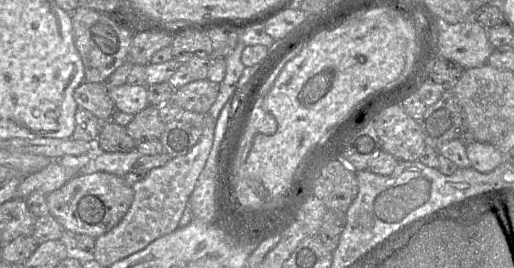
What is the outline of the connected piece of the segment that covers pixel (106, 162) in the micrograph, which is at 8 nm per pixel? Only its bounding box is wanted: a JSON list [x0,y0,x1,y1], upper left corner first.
[79,148,140,177]

